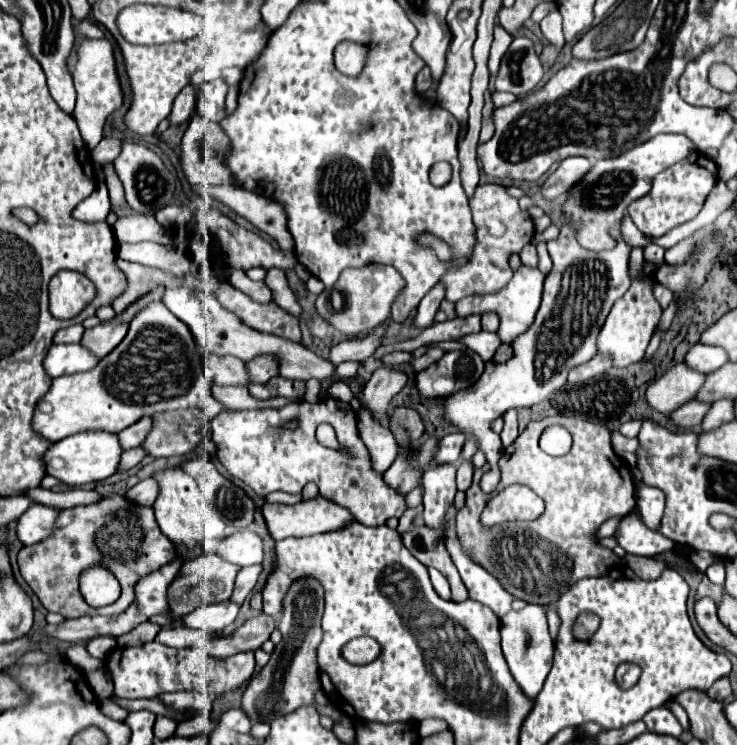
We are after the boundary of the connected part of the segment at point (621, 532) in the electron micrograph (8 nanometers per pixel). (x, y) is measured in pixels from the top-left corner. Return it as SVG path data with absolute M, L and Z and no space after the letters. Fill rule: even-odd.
M626 515L618 525L616 533L620 547L632 555L646 555L650 557L650 543L674 543L668 537L660 537L660 533L648 529L636 515Z

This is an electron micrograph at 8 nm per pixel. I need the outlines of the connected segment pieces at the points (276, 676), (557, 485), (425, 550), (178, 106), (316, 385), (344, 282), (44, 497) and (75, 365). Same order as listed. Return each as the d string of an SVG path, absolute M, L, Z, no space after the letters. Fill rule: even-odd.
M304 577L304 581L294 581L290 585L284 597L284 609L278 625L278 629L282 631L282 641L276 645L270 661L260 669L260 673L248 681L242 695L242 709L244 713L248 713L248 719L252 723L270 723L270 719L292 713L302 705L316 705L314 695L322 689L316 665L316 649L322 641L322 605L324 591L320 581L316 581L314 577Z
M546 417L528 423L518 439L504 449L500 461L502 481L500 487L520 483L528 485L544 501L544 513L536 521L518 521L512 525L500 525L496 529L484 529L480 525L480 513L490 501L490 495L482 493L480 477L490 465L474 471L474 481L466 491L466 505L456 513L456 533L460 545L490 569L490 573L512 593L512 597L526 603L554 603L560 593L568 591L576 581L584 577L600 577L620 561L612 549L598 543L598 527L612 515L626 515L622 511L634 511L636 493L630 467L616 457L610 445L610 431L604 425L594 425L576 417ZM550 425L562 425L572 435L572 449L566 457L546 455L538 447L542 431Z
M412 525L410 531L402 533L402 541L406 549L420 559L426 567L436 567L450 583L452 601L466 601L468 591L454 567L452 559L448 557L448 549L444 545L444 533L440 529L428 529L428 525Z
M186 85L178 95L176 101L172 105L172 113L168 115L170 125L180 125L184 121L188 121L194 113L194 105L196 105L196 87L194 85Z
M310 379L306 382L306 393L304 399L309 403L317 403L319 399L320 382L316 379Z
M372 263L372 265L360 267L360 269L344 269L340 273L336 285L332 287L332 289L336 289L336 291L340 291L344 295L344 301L346 301L344 309L342 311L332 309L332 305L330 305L330 289L326 289L316 297L316 311L324 321L328 321L340 333L356 337L356 335L372 331L374 327L382 325L388 319L392 303L394 303L394 299L396 299L396 295L400 293L402 287L404 287L404 279L390 265Z
M36 487L36 489L22 491L22 495L24 493L32 499L32 503L42 503L42 505L48 505L48 507L55 507L61 510L88 505L88 490L81 487L66 492L48 491L48 489Z
M80 343L52 345L44 359L44 369L50 377L60 377L60 375L70 375L70 373L92 369L96 363L98 359L88 349L84 349Z

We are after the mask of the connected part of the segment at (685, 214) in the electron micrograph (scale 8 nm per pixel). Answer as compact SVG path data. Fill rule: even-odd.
M691 153L684 160L672 165L670 169L658 173L652 181L652 189L644 197L640 197L638 201L632 201L632 205L628 205L628 213L634 219L634 225L644 235L662 237L670 229L694 219L700 213L710 189L717 182L716 170L709 171L700 165L713 165L713 167L716 167L715 163L703 153Z

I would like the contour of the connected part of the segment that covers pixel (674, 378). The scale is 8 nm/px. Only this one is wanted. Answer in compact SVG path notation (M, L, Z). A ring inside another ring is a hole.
M684 363L674 365L662 377L648 385L646 401L654 411L668 415L688 403L698 393L704 377L704 373L688 369Z

